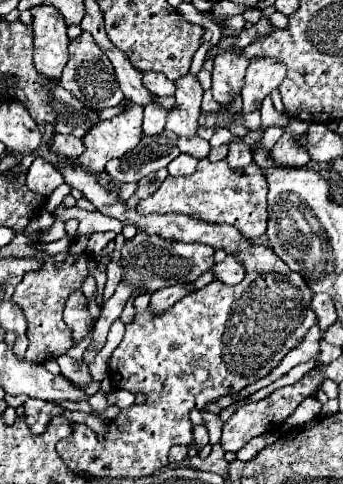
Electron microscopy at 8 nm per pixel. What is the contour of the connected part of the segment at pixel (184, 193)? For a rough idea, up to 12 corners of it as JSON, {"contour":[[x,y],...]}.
{"contour":[[200,159],[166,177],[142,215],[184,213],[266,233],[266,179],[254,163]]}

